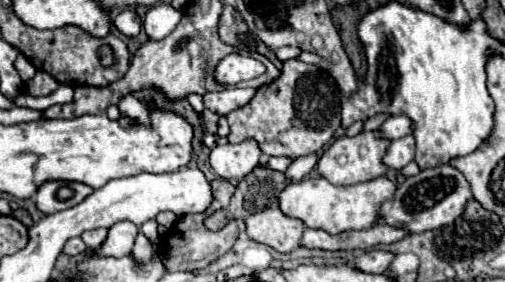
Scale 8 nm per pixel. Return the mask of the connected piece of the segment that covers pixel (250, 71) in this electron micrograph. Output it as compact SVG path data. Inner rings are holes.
M229 54L225 56L215 72L213 72L213 78L217 84L223 84L223 86L233 86L241 80L251 80L251 78L257 78L265 72L265 66L253 58L247 58L247 56L239 56L239 54Z

